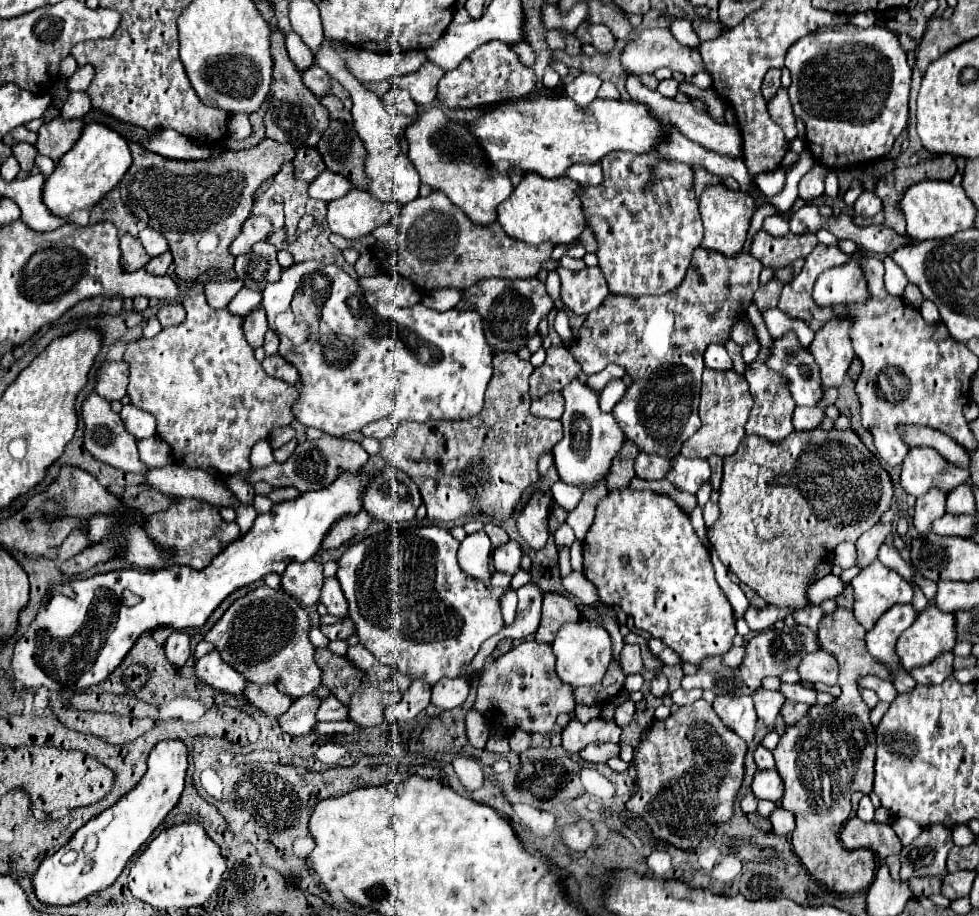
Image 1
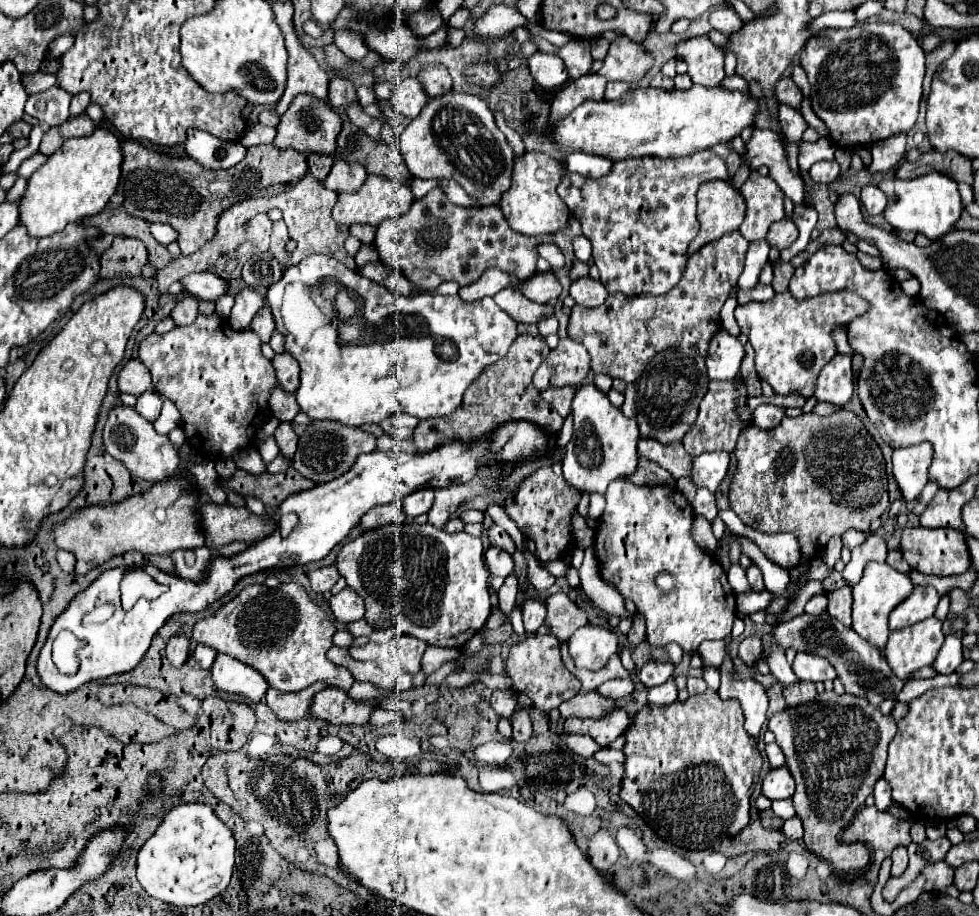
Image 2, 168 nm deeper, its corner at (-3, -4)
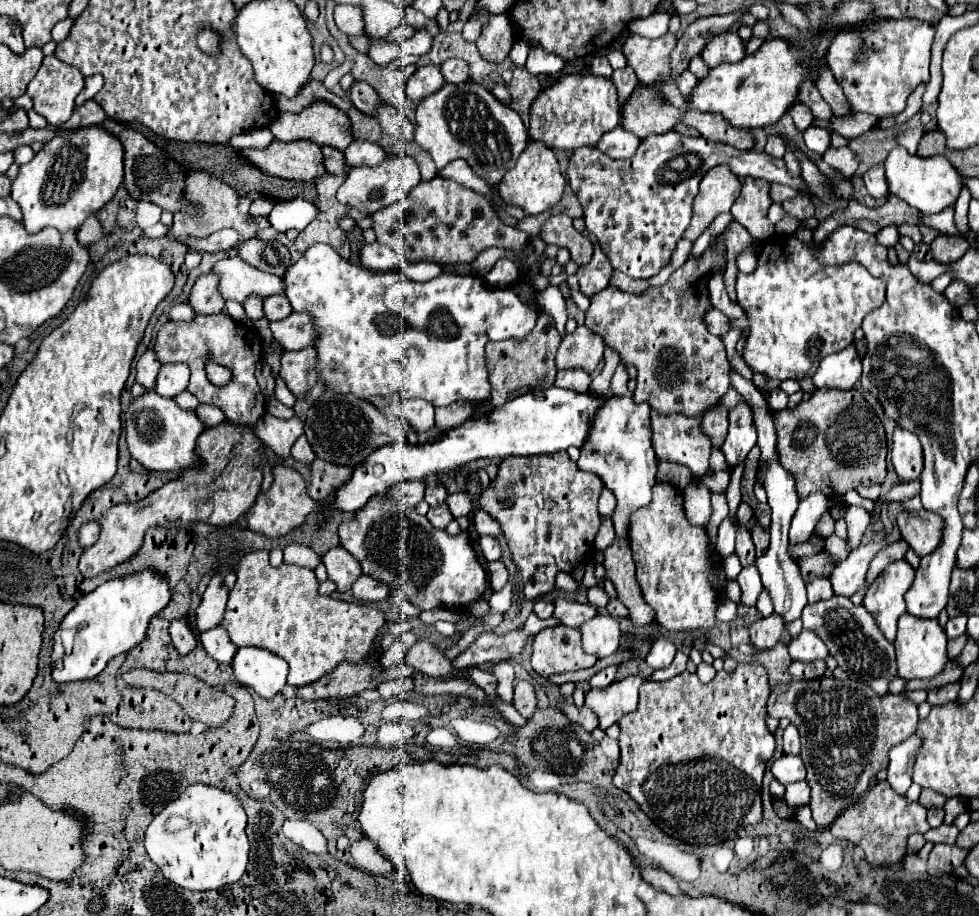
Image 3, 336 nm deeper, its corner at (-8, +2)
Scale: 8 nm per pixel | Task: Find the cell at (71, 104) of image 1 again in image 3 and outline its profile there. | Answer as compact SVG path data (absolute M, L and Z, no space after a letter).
M95 74L95 76L85 78L85 86L83 86L83 90L79 92L79 96L77 96L77 100L75 100L75 106L91 100L91 98L101 90L101 86L103 86L103 76Z

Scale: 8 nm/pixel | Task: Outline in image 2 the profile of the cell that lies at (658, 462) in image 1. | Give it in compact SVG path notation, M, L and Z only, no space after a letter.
M644 438L644 440L638 442L638 454L644 456L646 460L650 460L650 462L656 462L658 466L662 466L674 478L688 476L690 466L692 466L692 458L684 450L682 442L674 442L674 444L664 446L656 440Z

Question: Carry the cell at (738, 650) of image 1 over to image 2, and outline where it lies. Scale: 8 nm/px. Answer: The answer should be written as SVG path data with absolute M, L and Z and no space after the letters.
M758 636L744 638L738 646L738 658L748 666L760 656L760 652L762 652L762 640Z

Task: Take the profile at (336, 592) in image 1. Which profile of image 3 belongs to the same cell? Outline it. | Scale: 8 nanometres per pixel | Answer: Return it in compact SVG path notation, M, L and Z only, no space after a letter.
M361 576L353 584L351 592L357 600L363 600L363 602L379 602L389 596L387 584L381 584L381 580L375 580L373 576Z

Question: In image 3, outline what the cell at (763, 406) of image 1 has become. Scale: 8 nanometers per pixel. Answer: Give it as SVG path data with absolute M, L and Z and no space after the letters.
M781 388L767 392L765 398L767 398L767 402L769 402L769 406L771 406L773 412L779 412L779 410L785 410L785 408L787 408L787 398L789 398L789 396L787 396Z

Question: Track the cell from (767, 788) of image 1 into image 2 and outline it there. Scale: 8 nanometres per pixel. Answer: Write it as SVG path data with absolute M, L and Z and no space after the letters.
M786 766L770 770L766 774L766 778L762 780L762 794L770 800L778 800L778 798L792 798L794 794L794 778L788 772Z

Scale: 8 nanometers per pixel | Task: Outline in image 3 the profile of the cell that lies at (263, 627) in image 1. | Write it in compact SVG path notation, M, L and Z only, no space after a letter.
M255 550L245 554L235 564L235 576L237 576L237 582L229 592L225 620L221 622L221 626L229 632L231 642L237 646L259 646L283 656L289 662L287 684L297 688L317 682L343 660L351 660L351 662L363 660L371 652L371 646L381 626L385 624L385 612L379 608L373 608L371 604L345 602L339 598L321 596L317 592L319 582L313 570L285 564L285 562L279 568L273 568L269 564L269 556L265 550Z

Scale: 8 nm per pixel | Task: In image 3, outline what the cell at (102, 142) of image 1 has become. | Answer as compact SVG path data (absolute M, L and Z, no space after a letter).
M91 126L69 136L55 136L45 142L43 148L29 160L19 166L19 174L11 186L11 198L19 204L23 212L23 226L27 232L39 232L41 228L53 226L59 232L79 230L87 216L99 212L117 192L123 182L123 144L101 126Z

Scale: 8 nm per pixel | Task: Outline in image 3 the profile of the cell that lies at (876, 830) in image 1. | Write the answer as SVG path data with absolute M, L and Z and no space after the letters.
M875 780L875 784L863 794L863 800L857 800L851 808L841 812L829 830L835 838L845 838L855 846L861 846L871 864L897 864L905 856L907 838L915 832L925 834L929 828L925 806L909 802L905 796L897 794L887 780Z

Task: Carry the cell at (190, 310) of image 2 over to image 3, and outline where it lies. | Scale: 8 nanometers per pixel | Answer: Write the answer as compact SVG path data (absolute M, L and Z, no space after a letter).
M213 272L199 276L195 282L189 304L195 308L197 314L219 314L225 310L225 300L219 296L219 276Z

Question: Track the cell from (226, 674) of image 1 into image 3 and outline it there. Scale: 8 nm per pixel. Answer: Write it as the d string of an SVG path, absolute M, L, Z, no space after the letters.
M239 648L231 666L237 682L253 688L263 698L273 698L287 684L287 662L281 656L275 656L273 652L267 652L263 648Z

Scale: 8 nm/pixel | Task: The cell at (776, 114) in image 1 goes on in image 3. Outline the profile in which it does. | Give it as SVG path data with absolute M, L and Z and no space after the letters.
M797 102L795 106L791 106L789 114L791 114L791 118L793 118L797 130L801 130L801 132L813 122L813 114L811 114L811 110L809 110L805 104L801 104L801 102Z

